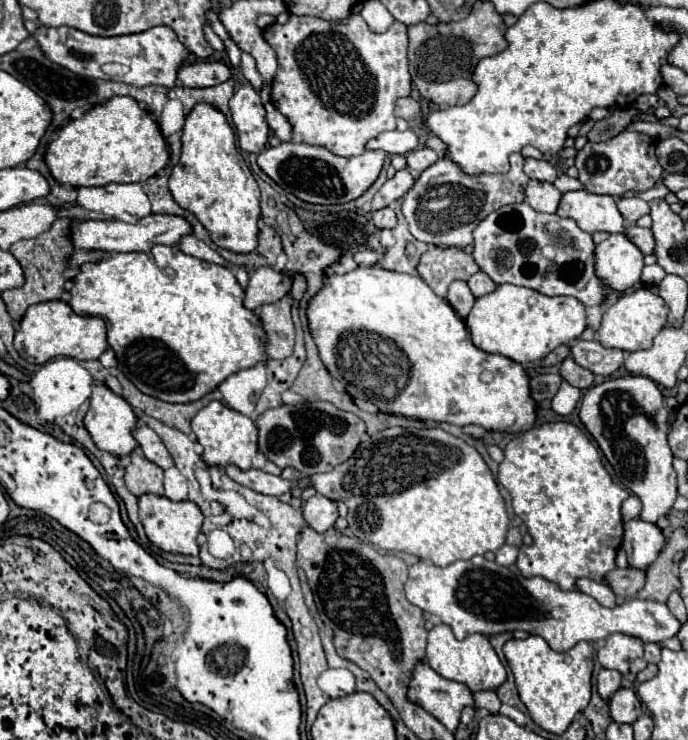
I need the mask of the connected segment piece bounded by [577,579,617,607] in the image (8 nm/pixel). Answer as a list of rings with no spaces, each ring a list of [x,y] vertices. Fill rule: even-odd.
[[[579,579],[577,589],[591,595],[593,599],[597,599],[603,607],[617,607],[617,595],[603,583],[597,583],[591,579]]]

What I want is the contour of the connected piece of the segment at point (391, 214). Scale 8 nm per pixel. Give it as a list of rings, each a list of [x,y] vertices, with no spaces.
[[[385,207],[385,209],[379,209],[373,213],[373,223],[379,229],[383,229],[383,227],[391,229],[391,227],[395,227],[395,221],[397,221],[397,217],[395,217],[395,211],[391,207]]]

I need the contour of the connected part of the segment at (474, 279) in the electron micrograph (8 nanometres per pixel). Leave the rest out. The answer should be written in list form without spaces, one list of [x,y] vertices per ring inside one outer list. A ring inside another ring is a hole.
[[[483,271],[471,275],[467,283],[469,283],[469,287],[471,287],[471,291],[473,291],[475,297],[483,297],[483,295],[491,293],[491,291],[497,287],[497,285],[491,281],[491,277],[489,277],[487,273],[483,273]]]

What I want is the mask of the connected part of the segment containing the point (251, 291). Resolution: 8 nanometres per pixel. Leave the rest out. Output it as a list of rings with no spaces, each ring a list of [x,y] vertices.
[[[259,267],[245,287],[245,307],[259,309],[259,305],[275,303],[289,293],[293,277],[285,271],[275,271],[273,267]]]

